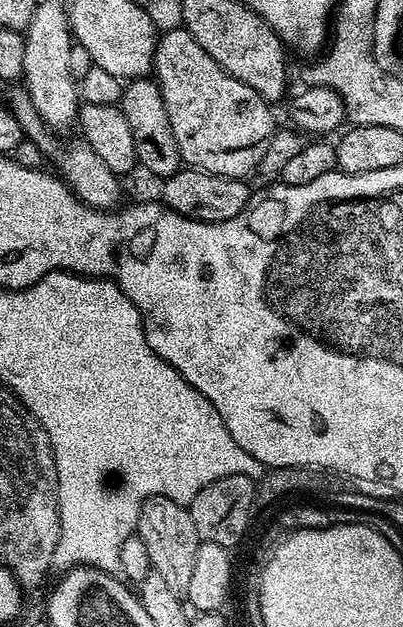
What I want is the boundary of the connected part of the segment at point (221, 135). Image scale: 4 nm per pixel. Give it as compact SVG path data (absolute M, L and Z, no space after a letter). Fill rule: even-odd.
M184 27L163 32L157 37L152 72L162 91L164 110L168 110L168 122L172 122L172 135L176 138L183 165L217 176L249 177L249 172L253 173L264 158L276 131L274 116L270 113L271 105L267 100L260 98L252 86L244 86L244 82L228 75Z

